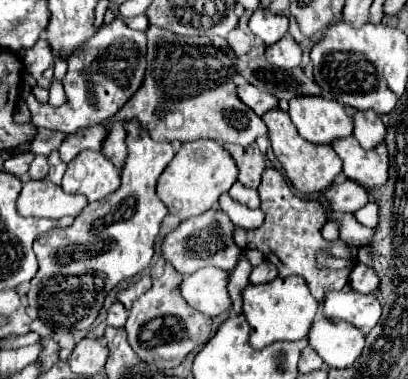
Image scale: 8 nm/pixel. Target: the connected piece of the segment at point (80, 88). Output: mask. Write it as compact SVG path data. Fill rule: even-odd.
M113 19L111 23L103 23L95 31L95 35L85 41L85 45L77 47L71 57L67 57L67 101L61 107L39 103L33 95L27 97L27 107L31 111L33 125L61 133L75 133L81 127L93 127L111 119L125 105L125 101L129 101L129 97L141 87L141 79L145 75L145 53L147 41L141 31L133 31L117 19Z

